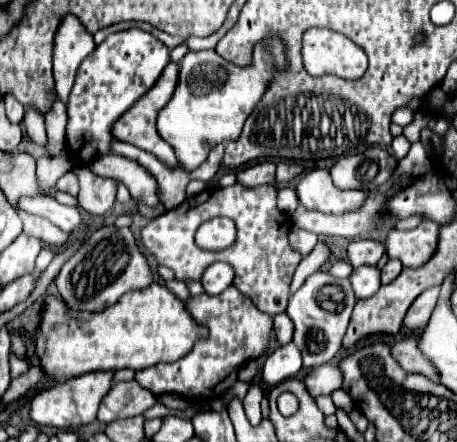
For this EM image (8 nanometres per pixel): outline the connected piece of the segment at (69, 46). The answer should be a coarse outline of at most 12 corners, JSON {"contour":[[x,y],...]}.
{"contour":[[74,16],[54,44],[56,92],[64,104],[80,62],[96,44]]}

